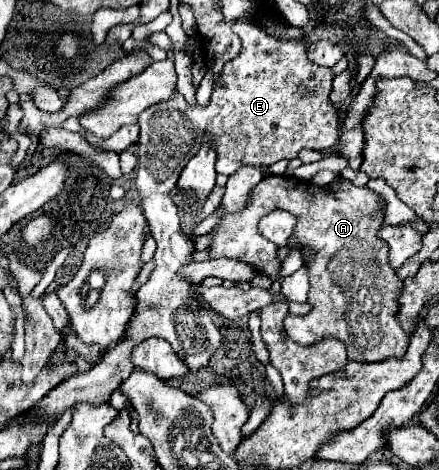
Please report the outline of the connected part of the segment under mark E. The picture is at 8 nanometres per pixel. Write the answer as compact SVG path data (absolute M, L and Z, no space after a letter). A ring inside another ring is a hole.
M235 19L233 31L243 41L241 53L237 55L237 59L231 59L231 63L225 63L225 69L221 71L221 75L217 77L217 81L213 85L211 101L207 107L189 105L185 101L185 97L177 93L167 103L153 105L139 117L141 135L139 135L139 143L137 143L137 151L139 151L137 159L139 161L137 161L135 183L139 193L141 193L141 205L143 205L145 219L149 223L149 233L157 241L157 251L153 255L155 267L149 273L147 281L137 291L137 307L135 307L135 313L127 325L125 337L113 347L113 351L107 351L103 355L101 363L91 367L91 371L73 373L73 377L61 381L57 387L53 387L53 391L49 391L31 409L35 419L53 421L65 409L69 409L71 405L75 405L79 401L89 401L89 403L109 401L109 397L117 389L117 385L120 385L121 381L130 375L133 369L131 351L137 343L145 341L145 337L151 337L151 335L163 337L171 343L173 351L177 353L179 343L181 343L181 335L177 335L177 307L181 307L181 303L189 303L189 311L201 311L201 303L197 303L197 297L191 291L191 283L185 283L185 279L179 277L179 269L185 265L185 259L193 259L195 245L193 245L191 237L181 231L179 211L177 211L173 199L169 197L169 191L177 185L187 161L197 153L197 149L201 145L203 131L211 131L213 141L215 141L215 151L219 157L217 169L225 171L227 175L233 175L241 163L243 165L273 165L281 159L295 159L303 147L309 147L315 151L325 151L325 149L331 149L337 145L339 119L337 119L337 111L331 107L331 101L329 101L331 81L333 81L331 67L317 67L317 63L313 63L307 57L307 45L303 45L303 39L299 39L299 41L273 39L267 33L263 33L263 29L259 29L259 25L255 25L253 21L245 21L245 19Z

